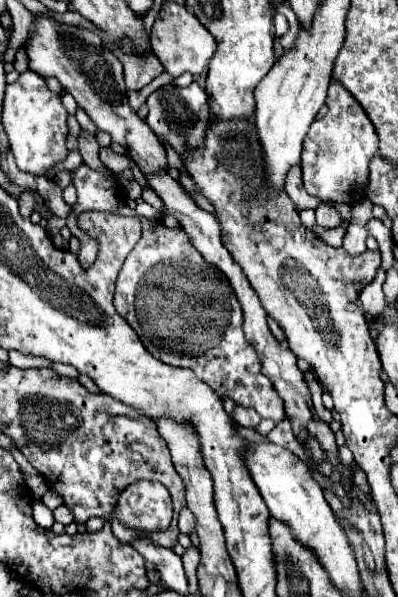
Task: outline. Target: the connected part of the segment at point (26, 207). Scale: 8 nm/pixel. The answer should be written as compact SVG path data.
M24 192L24 194L20 194L18 204L20 204L20 214L22 216L30 216L32 208L34 208L34 196L30 192Z

